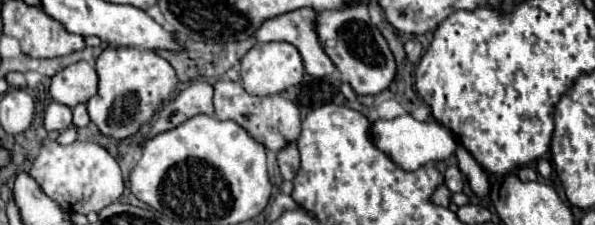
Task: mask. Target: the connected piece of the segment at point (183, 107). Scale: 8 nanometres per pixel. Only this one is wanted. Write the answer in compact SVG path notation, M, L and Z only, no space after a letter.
M193 82L189 88L179 92L173 100L165 102L157 120L151 124L149 136L155 136L159 132L167 132L171 128L177 128L185 120L197 114L215 114L213 110L213 86L207 82Z

